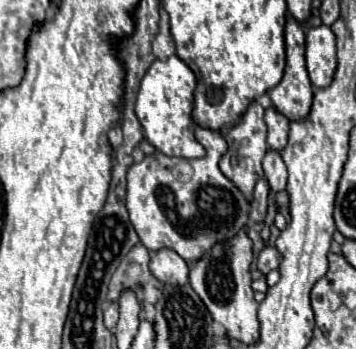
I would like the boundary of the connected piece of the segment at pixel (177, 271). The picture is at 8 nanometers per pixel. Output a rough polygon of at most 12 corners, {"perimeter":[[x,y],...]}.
{"perimeter":[[170,249],[152,253],[150,271],[164,285],[184,287],[190,267]]}

